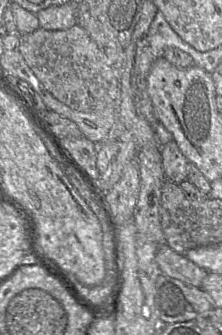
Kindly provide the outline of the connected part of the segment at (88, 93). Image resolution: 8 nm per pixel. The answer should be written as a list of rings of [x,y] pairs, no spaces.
[[[78,23],[67,30],[44,30],[19,35],[17,50],[32,72],[57,100],[73,110],[99,112],[120,105],[121,82],[104,53]]]

